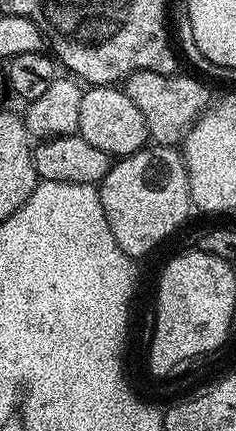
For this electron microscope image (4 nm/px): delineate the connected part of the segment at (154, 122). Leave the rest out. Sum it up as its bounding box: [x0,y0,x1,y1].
[124,69,211,146]

